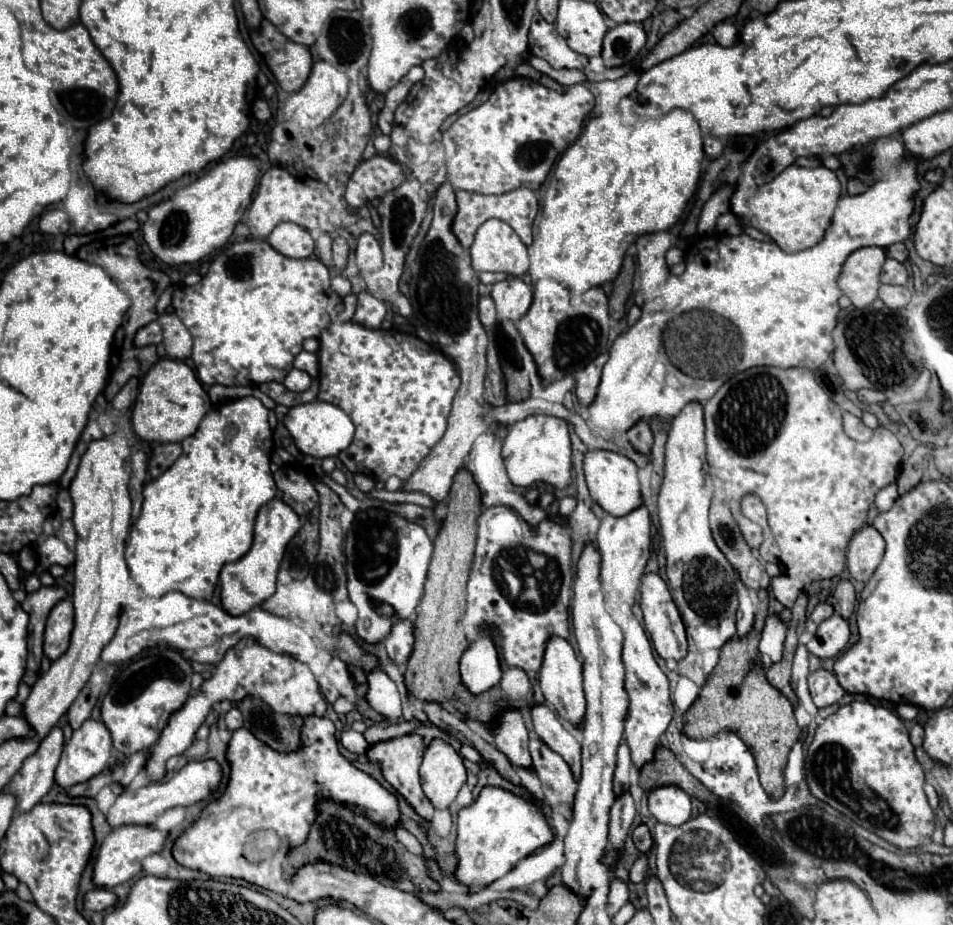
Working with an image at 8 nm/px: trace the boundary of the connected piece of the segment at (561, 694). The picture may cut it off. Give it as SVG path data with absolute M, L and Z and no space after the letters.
M556 636L548 640L538 678L540 678L540 688L544 692L546 704L550 704L562 720L570 722L572 726L580 726L586 714L586 698L584 698L584 688L582 688L582 664L578 662L574 648L564 638Z

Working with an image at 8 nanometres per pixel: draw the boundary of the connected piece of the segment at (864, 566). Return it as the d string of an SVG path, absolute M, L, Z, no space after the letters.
M862 526L848 544L846 566L854 580L868 582L886 552L886 542L874 526Z

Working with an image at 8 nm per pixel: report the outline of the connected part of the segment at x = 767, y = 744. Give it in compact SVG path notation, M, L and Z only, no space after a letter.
M760 592L760 608L756 612L756 622L752 632L746 638L728 640L724 648L720 650L720 664L714 668L712 676L706 680L704 688L700 690L698 700L690 706L690 710L684 714L684 734L696 740L710 738L718 734L720 730L730 730L742 740L746 740L746 746L756 758L760 782L766 790L766 794L774 800L784 796L786 782L784 782L784 768L788 754L794 746L794 742L800 738L800 726L794 718L794 708L790 700L778 692L770 682L766 680L762 658L758 652L758 640L764 628L764 620L768 616L768 598L766 592Z

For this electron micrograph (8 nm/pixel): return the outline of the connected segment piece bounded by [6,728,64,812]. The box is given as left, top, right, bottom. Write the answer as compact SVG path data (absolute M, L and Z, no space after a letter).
M52 728L46 738L42 738L38 750L28 756L18 770L18 774L10 780L6 792L16 796L18 810L32 810L52 788L54 770L58 766L60 754L64 748L64 736L60 728Z

